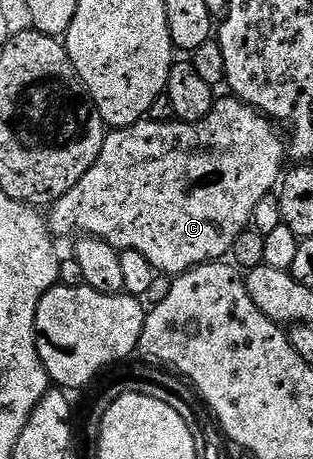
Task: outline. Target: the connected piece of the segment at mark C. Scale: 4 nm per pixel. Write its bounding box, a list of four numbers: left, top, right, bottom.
[48,96,287,275]

